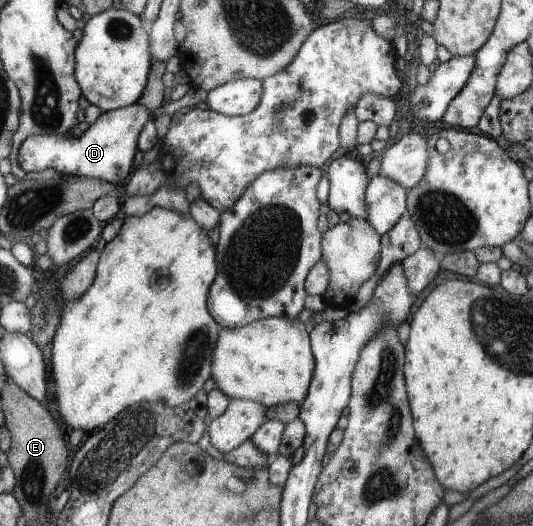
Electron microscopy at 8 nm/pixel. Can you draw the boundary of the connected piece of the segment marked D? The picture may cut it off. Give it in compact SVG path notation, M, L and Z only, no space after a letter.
M142 104L104 111L91 122L78 137L61 134L31 135L18 150L19 166L24 171L39 171L44 168L56 170L56 175L100 179L117 187L130 174L132 158L136 152L136 136L148 122L148 108Z

